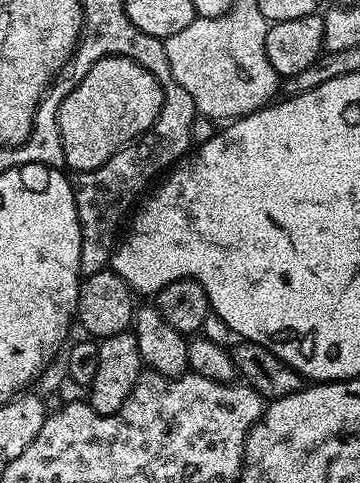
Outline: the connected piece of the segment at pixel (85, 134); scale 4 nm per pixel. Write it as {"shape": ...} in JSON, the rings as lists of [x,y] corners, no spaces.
{"shape":[[[110,55],[98,59],[77,86],[71,88],[58,110],[65,166],[81,173],[111,162],[126,146],[157,124],[164,106],[162,86],[129,56]]]}

